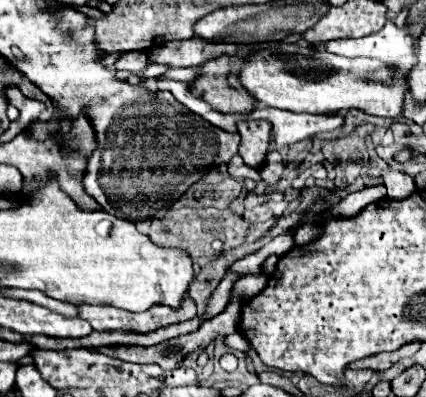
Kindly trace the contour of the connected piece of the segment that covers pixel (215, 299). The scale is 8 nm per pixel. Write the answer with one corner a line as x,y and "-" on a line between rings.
228,275
228,277
224,277
218,283
218,287
212,291
212,295
208,299
208,305
206,305
206,311
204,311
204,319
216,317
228,305
228,301
230,301
230,289
232,289
232,285
234,285
236,279
238,279
238,275

